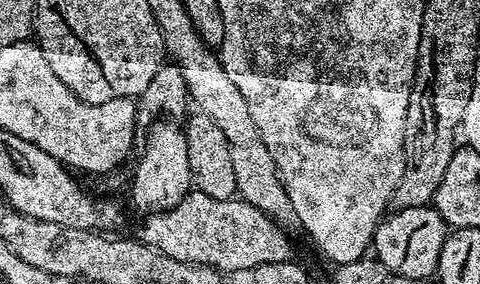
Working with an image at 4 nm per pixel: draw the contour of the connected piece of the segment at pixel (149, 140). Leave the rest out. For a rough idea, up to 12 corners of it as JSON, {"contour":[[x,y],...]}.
{"contour":[[172,121],[149,126],[130,197],[142,213],[192,190],[188,141]]}

